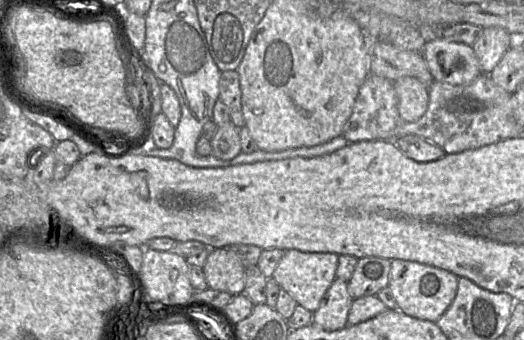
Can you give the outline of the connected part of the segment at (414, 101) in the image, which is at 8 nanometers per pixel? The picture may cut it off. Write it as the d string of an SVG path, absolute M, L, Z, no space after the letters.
M402 77L393 81L398 97L398 111L401 122L416 122L427 111L428 89L414 77Z

